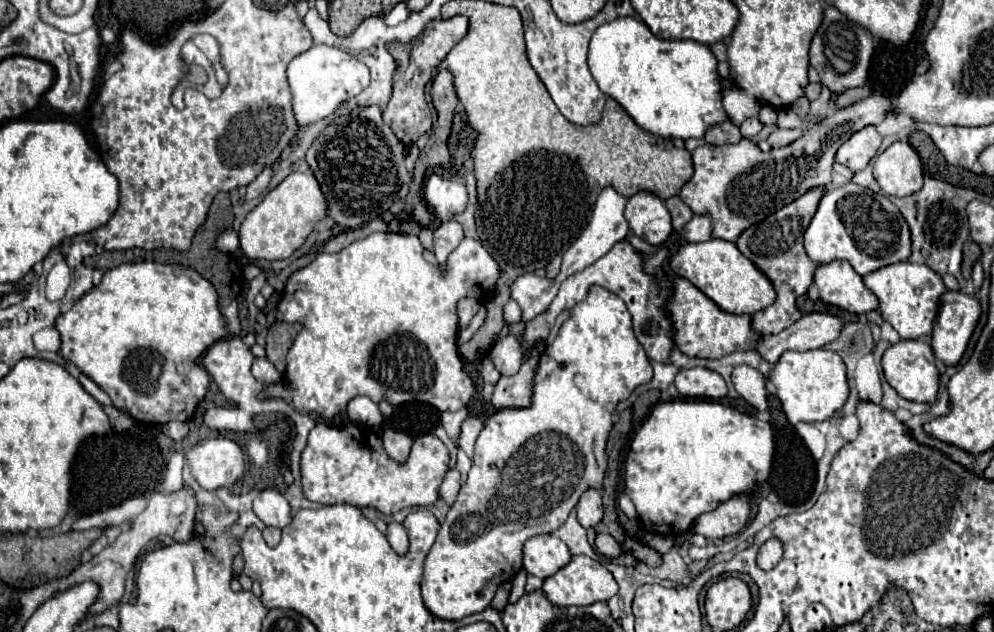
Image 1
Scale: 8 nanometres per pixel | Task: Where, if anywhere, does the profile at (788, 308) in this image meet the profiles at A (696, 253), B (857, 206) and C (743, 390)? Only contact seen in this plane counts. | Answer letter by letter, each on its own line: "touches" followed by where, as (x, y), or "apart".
A: touches (762, 273)
B: touches (806, 229)
C: apart

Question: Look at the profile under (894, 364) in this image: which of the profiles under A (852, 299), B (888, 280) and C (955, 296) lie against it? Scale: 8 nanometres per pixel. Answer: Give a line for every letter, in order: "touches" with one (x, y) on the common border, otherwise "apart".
A: apart
B: touches (915, 339)
C: touches (932, 348)

